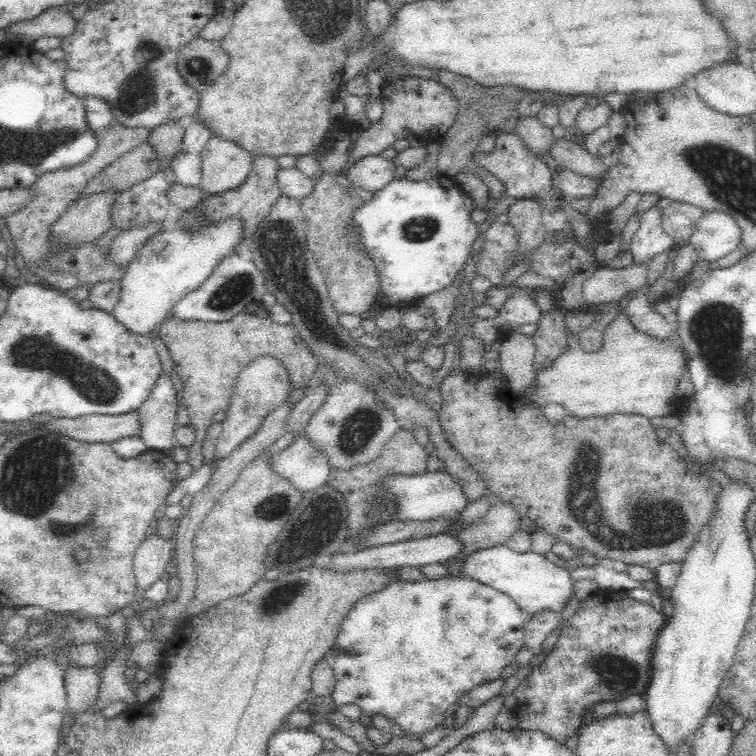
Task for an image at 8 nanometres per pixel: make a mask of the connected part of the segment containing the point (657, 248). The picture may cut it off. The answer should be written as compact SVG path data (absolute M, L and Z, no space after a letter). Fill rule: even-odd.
M653 207L646 211L640 218L640 226L636 228L629 246L630 256L632 256L631 266L647 266L658 254L667 253L672 248L674 248L674 239L664 231L661 210Z

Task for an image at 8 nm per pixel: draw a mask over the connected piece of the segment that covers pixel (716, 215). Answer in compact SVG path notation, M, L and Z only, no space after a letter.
M705 210L689 236L699 260L720 260L742 243L742 227L728 213Z

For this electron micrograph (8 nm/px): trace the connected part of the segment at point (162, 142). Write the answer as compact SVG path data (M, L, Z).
M174 118L156 125L148 141L152 141L158 147L160 156L176 156L183 150L184 138L186 128L182 124L182 118Z

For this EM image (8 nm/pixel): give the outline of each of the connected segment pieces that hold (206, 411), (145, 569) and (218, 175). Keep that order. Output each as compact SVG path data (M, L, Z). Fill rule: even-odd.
M240 311L224 322L182 320L170 313L157 325L156 331L164 339L174 370L179 374L189 418L187 426L194 431L194 442L186 447L186 464L190 466L190 472L196 472L204 464L202 440L205 432L227 407L236 375L244 365L256 355L272 353L288 363L290 375L299 387L308 383L322 361L322 355L294 324L276 324L270 317L260 318L250 312Z
M150 532L138 544L134 552L133 572L142 592L149 584L158 580L166 566L172 562L174 544L157 532Z
M214 135L199 152L201 176L199 187L206 190L211 196L222 195L238 189L248 179L252 159L253 154L242 148L239 144Z

